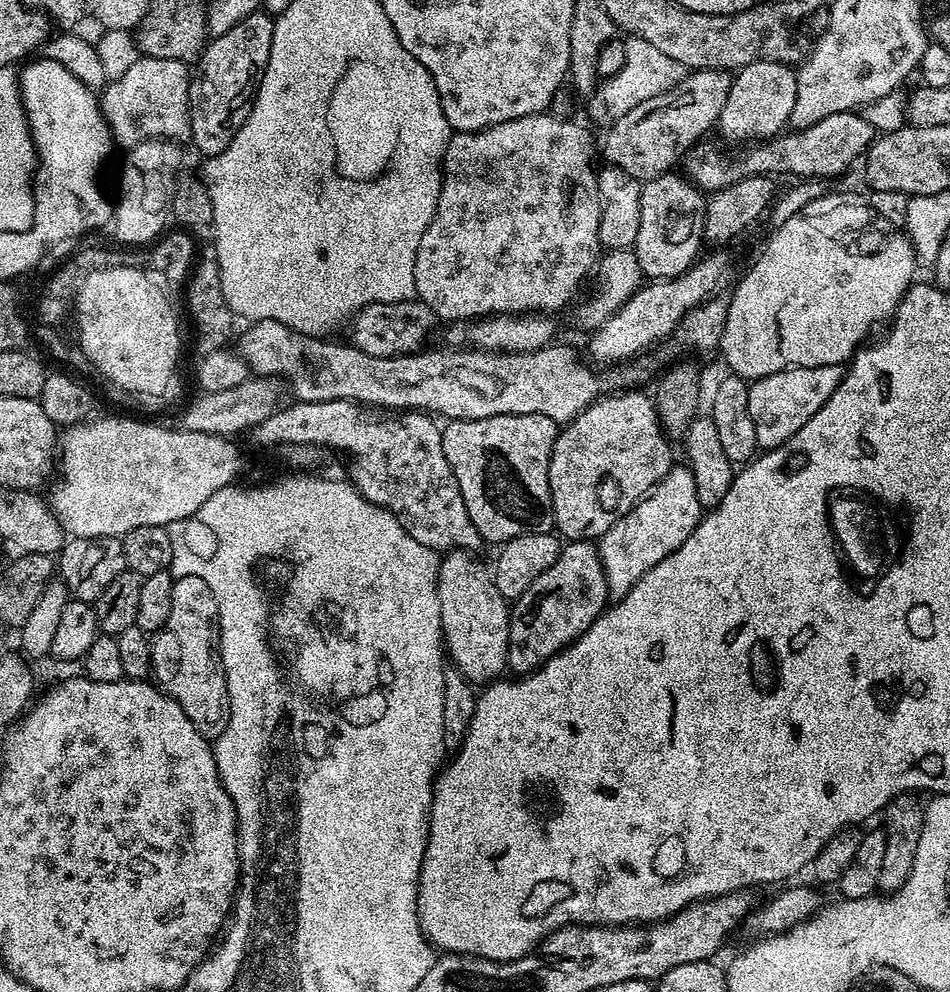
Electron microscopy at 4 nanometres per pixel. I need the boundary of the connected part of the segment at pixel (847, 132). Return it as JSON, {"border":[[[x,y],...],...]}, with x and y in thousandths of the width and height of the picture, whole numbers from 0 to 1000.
{"border":[[[900,112],[883,113],[857,123],[857,127],[852,129],[829,131],[807,143],[793,144],[776,157],[771,153],[761,153],[754,145],[735,144],[720,158],[718,169],[724,180],[742,196],[760,192],[783,177],[829,172],[835,173],[838,179],[873,179],[886,176],[901,160],[902,164],[913,154],[919,140],[918,124],[908,116]]]}

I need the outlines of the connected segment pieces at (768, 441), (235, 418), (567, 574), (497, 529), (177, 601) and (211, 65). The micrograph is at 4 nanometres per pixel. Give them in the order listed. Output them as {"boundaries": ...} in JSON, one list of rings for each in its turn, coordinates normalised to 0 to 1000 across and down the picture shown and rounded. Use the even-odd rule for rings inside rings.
{"boundaries":[[[[875,367],[874,369],[844,369],[843,371],[828,371],[819,373],[815,377],[806,377],[802,381],[791,384],[787,389],[787,400],[789,401],[789,421],[794,425],[796,434],[797,453],[807,454],[817,452],[823,446],[827,446],[882,393],[882,389],[888,383],[891,374],[888,367]]],[[[266,378],[255,389],[246,393],[229,393],[206,397],[206,400],[194,411],[187,424],[188,430],[196,435],[212,435],[226,440],[247,441],[247,435],[267,433],[277,423],[284,421],[292,414],[295,403],[296,384],[291,381]]],[[[604,544],[595,547],[587,563],[575,579],[562,586],[538,610],[535,622],[535,673],[543,679],[565,677],[574,667],[583,663],[608,642],[633,619],[641,608],[640,588],[632,566],[632,554],[626,547]]],[[[528,417],[466,428],[465,454],[506,545],[525,550],[549,538],[575,538],[584,533],[577,479],[586,439],[587,428],[571,417]]],[[[186,581],[181,587],[179,623],[175,631],[159,642],[160,681],[169,698],[187,708],[220,748],[238,736],[240,727],[240,684],[232,666],[232,620],[229,607],[213,583]]],[[[271,10],[262,14],[259,18],[255,18],[255,22],[251,22],[251,26],[242,26],[242,30],[238,30],[238,34],[224,36],[216,43],[215,50],[211,53],[209,60],[205,61],[204,72],[201,74],[198,82],[198,114],[200,115],[200,127],[202,128],[200,145],[203,145],[203,147],[212,153],[212,158],[218,159],[234,155],[234,151],[238,151],[238,147],[242,147],[242,143],[246,143],[246,135],[251,135],[251,131],[255,131],[255,127],[259,123],[259,119],[265,110],[265,105],[269,101],[269,91],[274,88],[274,80],[278,78],[278,72],[282,66],[282,59],[284,58],[284,42],[288,38],[289,25],[291,21],[283,13],[277,10]]]]}

